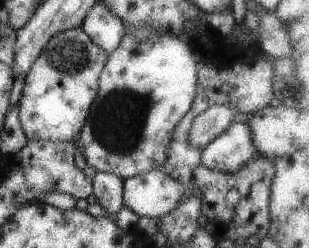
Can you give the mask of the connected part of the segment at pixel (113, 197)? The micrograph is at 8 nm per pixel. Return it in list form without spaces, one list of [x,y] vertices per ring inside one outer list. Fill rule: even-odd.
[[[96,171],[92,180],[92,195],[96,198],[96,204],[100,205],[115,222],[115,214],[123,205],[122,179],[107,172]]]

